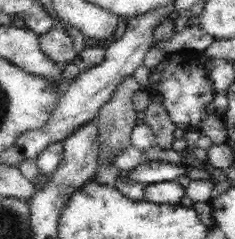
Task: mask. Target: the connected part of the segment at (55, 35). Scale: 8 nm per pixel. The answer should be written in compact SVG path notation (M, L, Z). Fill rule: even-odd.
M61 25L51 26L43 35L40 35L40 42L43 52L59 65L72 63L77 55L73 39Z

